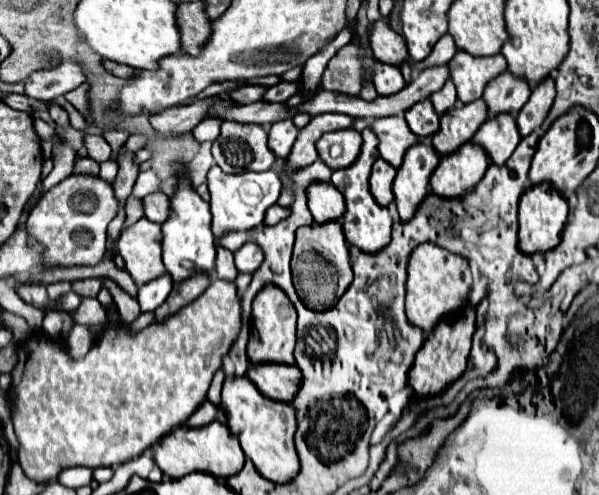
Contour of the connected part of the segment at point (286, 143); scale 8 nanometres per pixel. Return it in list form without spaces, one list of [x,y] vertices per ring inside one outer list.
[[[286,119],[282,123],[274,123],[274,125],[270,125],[270,131],[268,131],[268,147],[274,151],[276,157],[290,155],[296,135],[298,135],[298,129],[292,123],[292,119]]]

